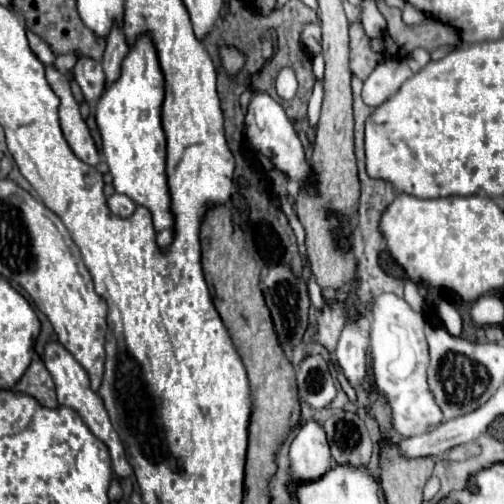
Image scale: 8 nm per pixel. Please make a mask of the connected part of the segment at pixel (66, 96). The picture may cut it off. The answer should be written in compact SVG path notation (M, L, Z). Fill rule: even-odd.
M46 65L46 79L48 79L52 91L60 99L60 107L58 107L60 127L62 127L64 139L68 141L70 149L74 151L74 155L80 161L84 161L88 165L98 165L100 155L96 151L96 145L90 137L90 131L88 131L84 119L80 117L78 103L72 97L72 91L70 91L70 85L68 85L66 77L54 65Z

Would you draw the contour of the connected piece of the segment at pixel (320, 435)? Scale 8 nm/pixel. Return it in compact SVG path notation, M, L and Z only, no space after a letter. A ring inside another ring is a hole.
M308 421L290 445L290 479L294 479L294 483L306 483L306 479L326 475L330 467L332 457L326 433L316 421Z

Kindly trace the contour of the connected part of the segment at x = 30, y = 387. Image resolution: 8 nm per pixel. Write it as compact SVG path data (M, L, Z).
M40 359L32 361L30 367L26 369L26 373L22 375L22 379L16 383L14 393L24 393L34 397L42 407L48 409L56 409L58 407L58 399L56 399L56 389L54 389L54 381L50 377L50 373L46 371L44 363Z

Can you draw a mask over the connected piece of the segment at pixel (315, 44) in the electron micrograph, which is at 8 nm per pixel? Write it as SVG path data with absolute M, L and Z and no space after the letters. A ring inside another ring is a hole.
M308 23L302 31L302 45L304 49L310 53L310 57L318 55L322 51L322 43L320 43L320 25L318 23Z

